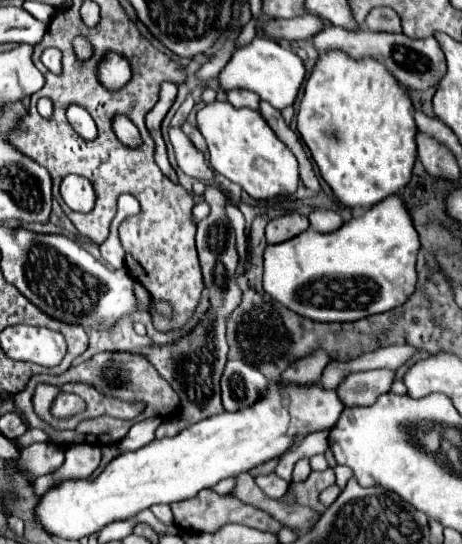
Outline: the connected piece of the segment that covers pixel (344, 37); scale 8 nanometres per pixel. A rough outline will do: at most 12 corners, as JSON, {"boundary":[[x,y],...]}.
{"boundary":[[322,28],[318,54],[374,58],[408,90],[446,74],[436,38]]}

